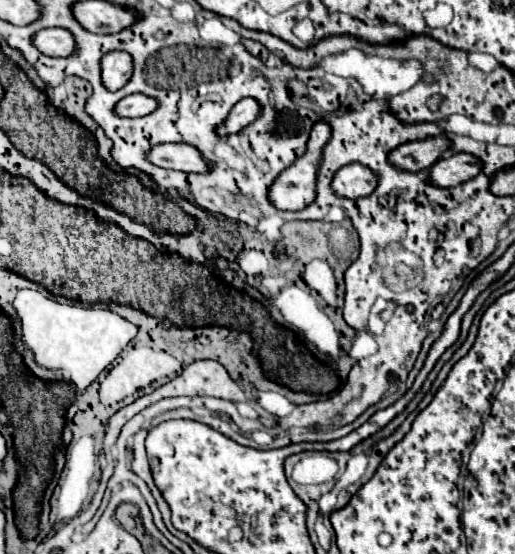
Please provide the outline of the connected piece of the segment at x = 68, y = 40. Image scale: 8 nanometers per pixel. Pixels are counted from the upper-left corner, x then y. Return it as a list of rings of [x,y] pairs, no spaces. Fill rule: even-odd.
[[[46,28],[34,36],[34,44],[46,56],[68,58],[76,52],[76,38],[64,28]]]

